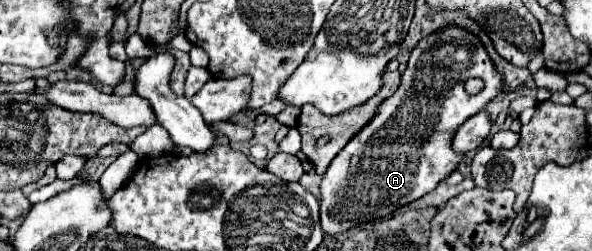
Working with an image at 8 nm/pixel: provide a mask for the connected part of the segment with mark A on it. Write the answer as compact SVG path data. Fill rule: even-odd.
M446 24L438 32L424 36L410 52L410 60L406 64L406 70L402 72L402 82L398 90L378 106L374 118L330 162L330 168L326 170L320 184L322 230L326 234L344 232L356 224L384 218L394 210L432 192L442 180L446 180L462 164L464 156L452 148L456 130L470 116L484 110L484 106L502 92L502 86L504 86L504 76L496 70L496 64L490 60L478 36L474 36L466 28L456 24ZM468 78L484 80L486 86L478 96L466 94L464 84Z

